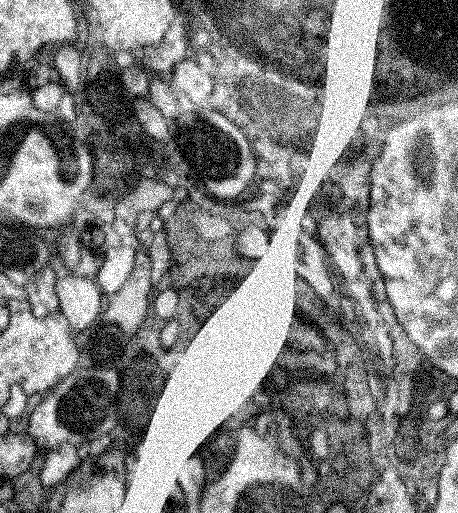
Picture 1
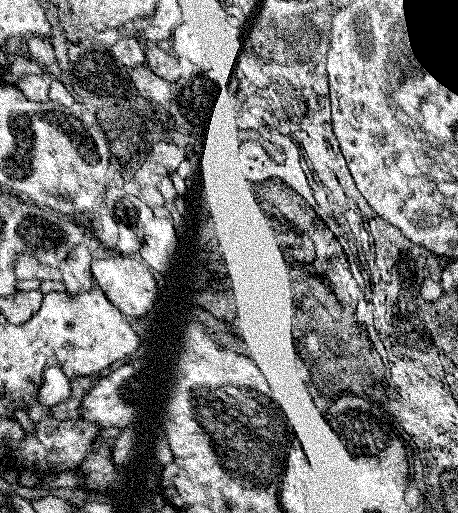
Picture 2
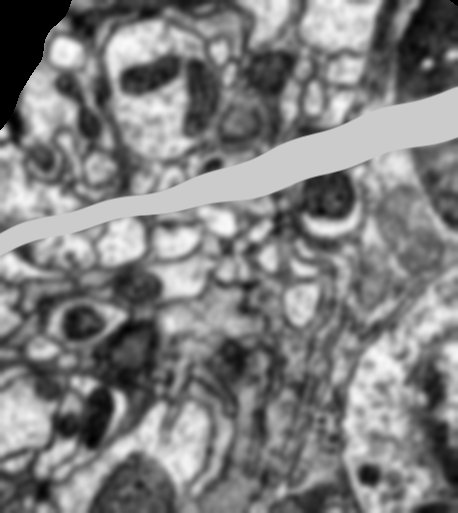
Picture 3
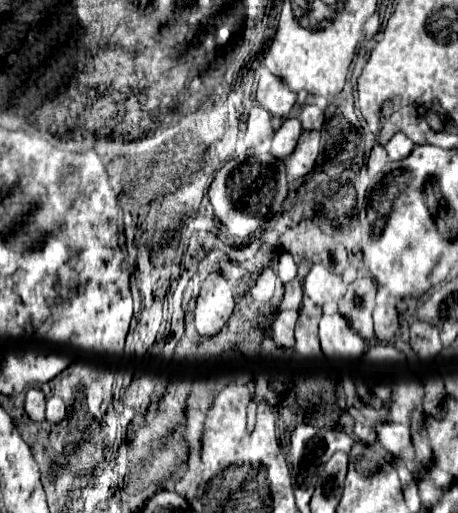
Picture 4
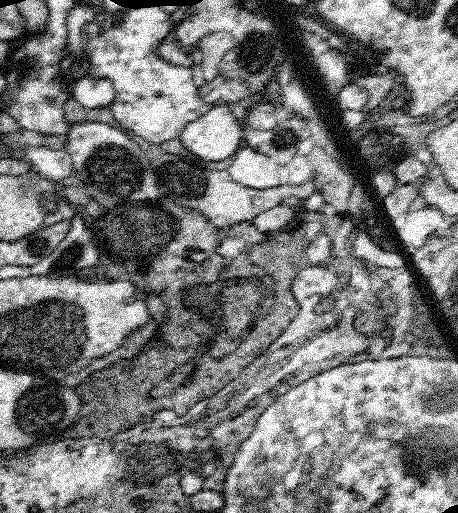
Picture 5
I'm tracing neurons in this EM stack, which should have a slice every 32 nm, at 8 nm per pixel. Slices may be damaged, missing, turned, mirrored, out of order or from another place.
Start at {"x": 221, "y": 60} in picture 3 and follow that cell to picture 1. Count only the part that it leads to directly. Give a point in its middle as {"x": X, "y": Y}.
{"x": 48, "y": 98}

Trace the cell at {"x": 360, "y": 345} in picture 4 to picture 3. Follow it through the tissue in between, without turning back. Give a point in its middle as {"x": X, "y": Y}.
{"x": 172, "y": 243}

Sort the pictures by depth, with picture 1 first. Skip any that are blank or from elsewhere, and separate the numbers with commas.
1, 2, 5, 4, 3

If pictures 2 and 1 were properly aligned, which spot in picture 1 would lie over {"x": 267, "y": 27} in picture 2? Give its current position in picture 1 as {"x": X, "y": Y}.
{"x": 277, "y": 107}

